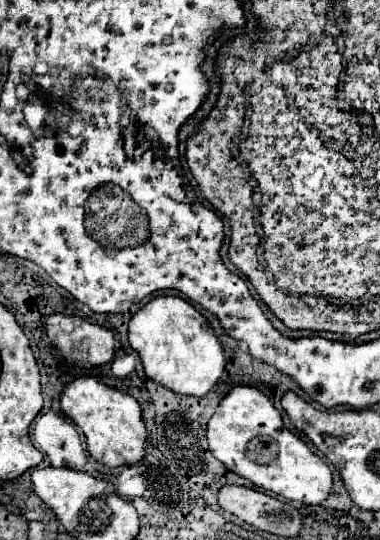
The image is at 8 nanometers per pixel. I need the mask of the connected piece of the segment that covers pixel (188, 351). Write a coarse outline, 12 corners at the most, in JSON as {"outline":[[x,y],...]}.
{"outline":[[157,296],[129,322],[149,380],[205,396],[225,354],[187,300]]}

